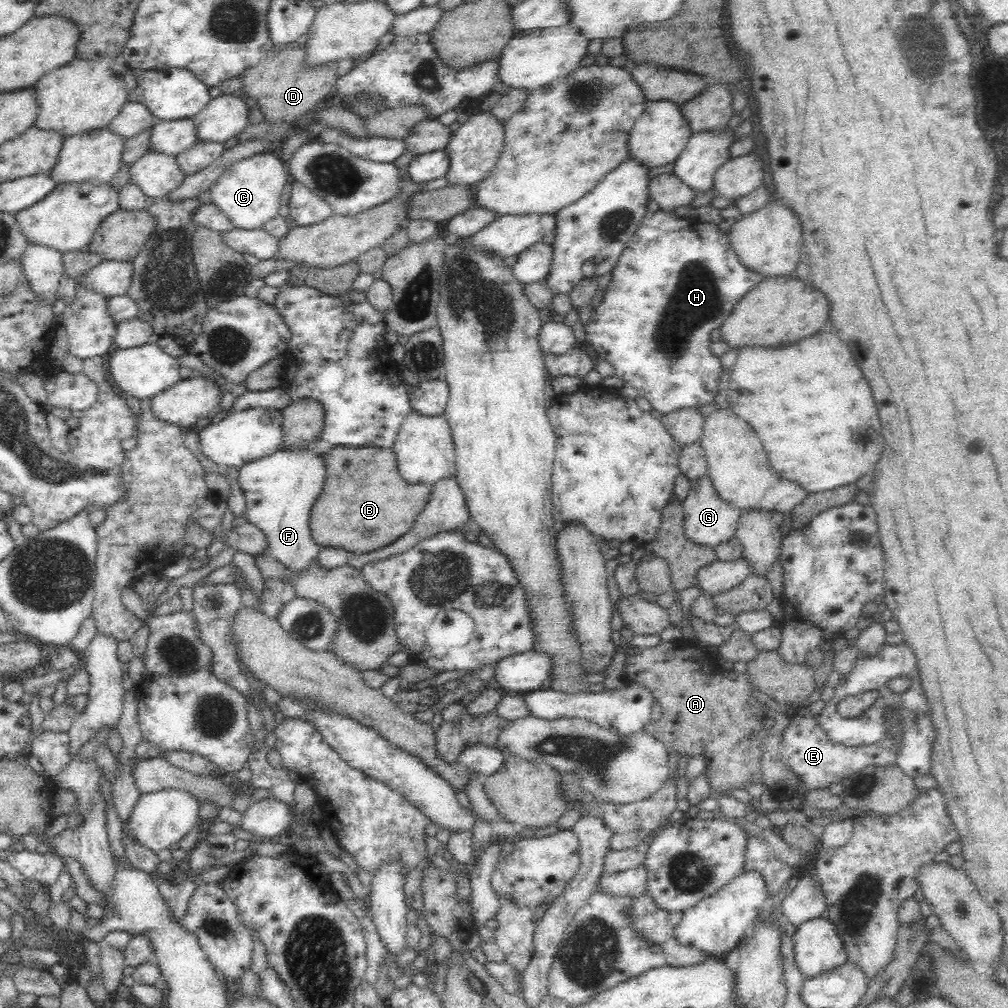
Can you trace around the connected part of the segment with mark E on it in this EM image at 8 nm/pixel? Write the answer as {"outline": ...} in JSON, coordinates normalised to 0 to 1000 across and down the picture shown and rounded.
{"outline":[[[887,702],[877,704],[877,721],[879,726],[869,738],[852,741],[837,741],[825,736],[817,723],[812,719],[810,711],[806,707],[798,710],[792,709],[783,713],[782,720],[776,727],[775,751],[786,763],[786,766],[793,770],[793,774],[798,776],[802,784],[808,782],[821,783],[827,776],[831,777],[839,770],[847,768],[859,761],[880,761],[890,756],[890,746],[896,737],[897,724],[895,724],[895,714]]]}

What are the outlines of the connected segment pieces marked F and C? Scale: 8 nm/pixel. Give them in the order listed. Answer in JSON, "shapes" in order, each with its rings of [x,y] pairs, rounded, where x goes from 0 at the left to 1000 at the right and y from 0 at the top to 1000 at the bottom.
{"shapes":[[[[308,440],[305,445],[291,447],[278,444],[268,452],[241,460],[236,465],[234,477],[243,493],[245,516],[266,534],[266,550],[291,569],[300,569],[306,565],[319,545],[310,537],[307,524],[308,504],[321,480],[321,455],[313,449],[313,442]]],[[[256,152],[237,159],[207,188],[210,200],[230,219],[230,226],[252,228],[277,212],[278,195],[289,176],[278,155]]]]}

